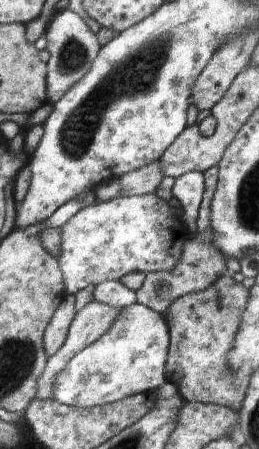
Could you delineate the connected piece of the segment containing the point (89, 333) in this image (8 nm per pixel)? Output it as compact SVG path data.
M93 300L75 314L65 344L46 361L46 369L39 377L38 398L51 399L55 376L69 364L75 354L98 341L118 320L119 312L121 308Z

